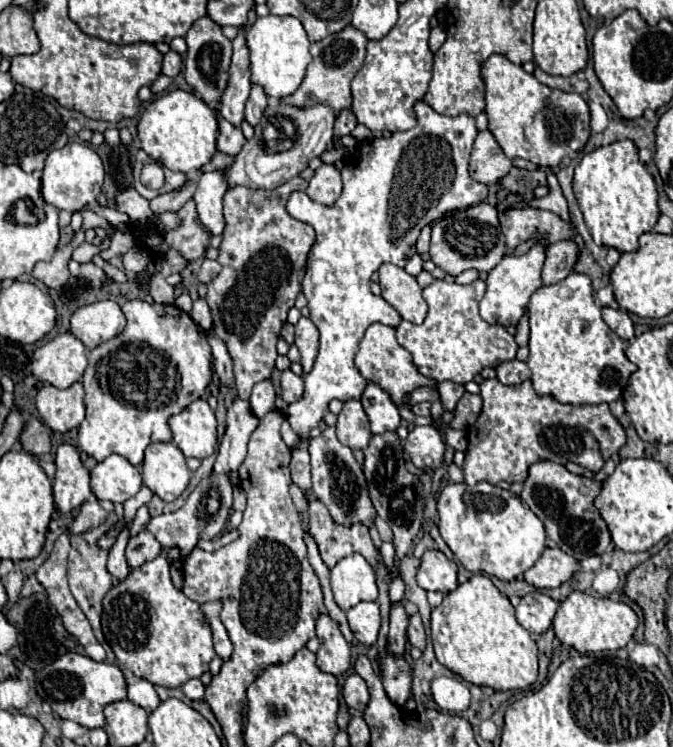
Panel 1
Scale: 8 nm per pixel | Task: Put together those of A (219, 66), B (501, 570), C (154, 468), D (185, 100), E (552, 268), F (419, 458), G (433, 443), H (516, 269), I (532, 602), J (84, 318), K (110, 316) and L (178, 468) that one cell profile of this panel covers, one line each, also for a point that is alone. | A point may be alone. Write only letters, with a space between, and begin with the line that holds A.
A
B
C L
D
E
F G
H
I
J K

